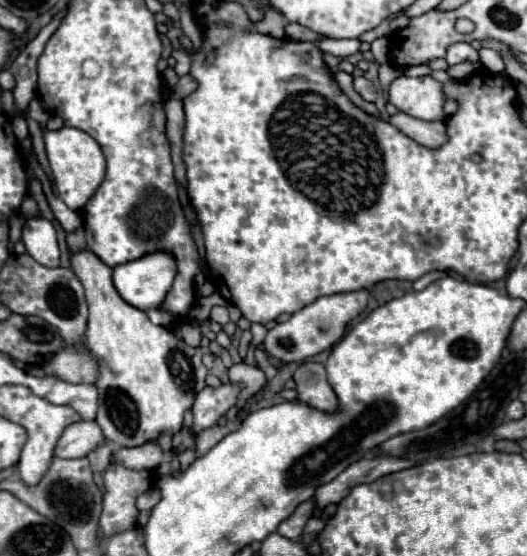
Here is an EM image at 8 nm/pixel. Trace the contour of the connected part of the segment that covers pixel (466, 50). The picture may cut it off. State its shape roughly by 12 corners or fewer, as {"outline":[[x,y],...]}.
{"outline":[[466,42],[452,44],[446,52],[448,64],[476,62],[478,52]]}

